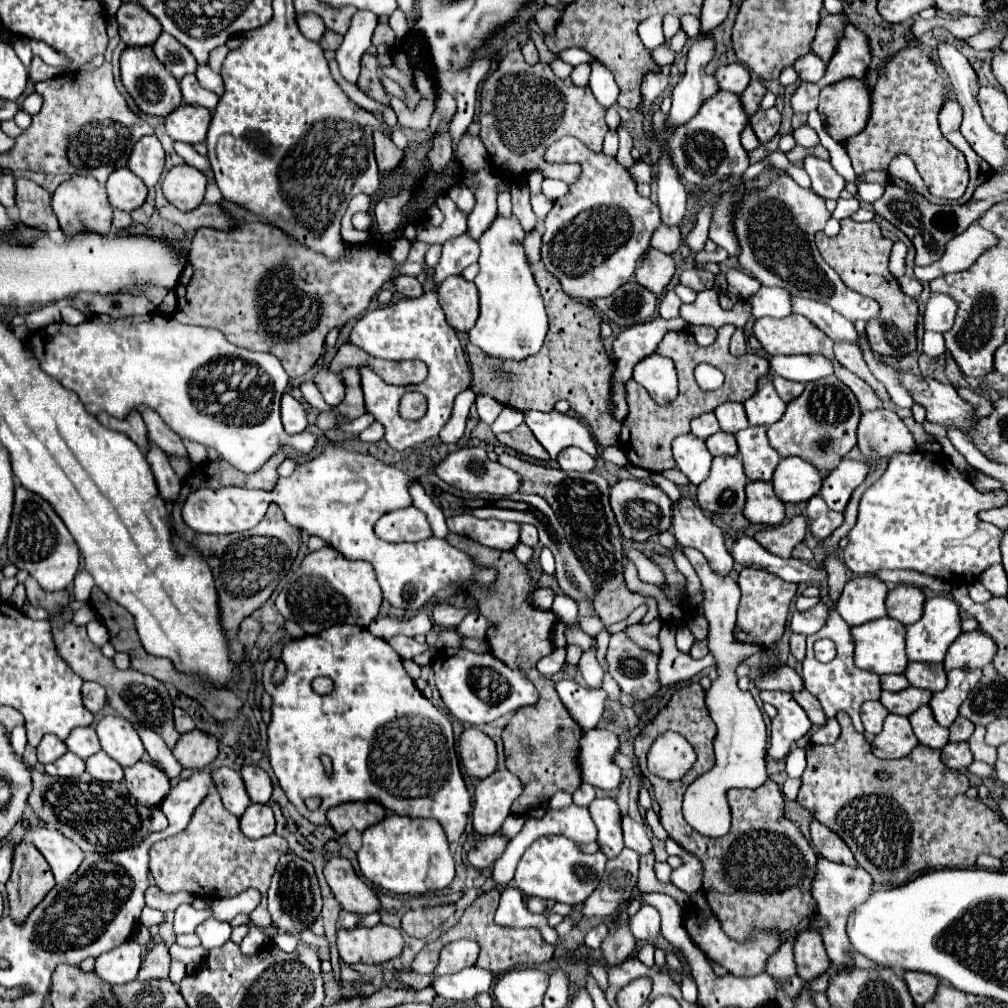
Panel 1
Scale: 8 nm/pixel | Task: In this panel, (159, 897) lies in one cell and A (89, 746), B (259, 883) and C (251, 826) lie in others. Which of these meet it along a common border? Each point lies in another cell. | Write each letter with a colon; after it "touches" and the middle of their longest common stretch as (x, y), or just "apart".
A: apart
B: touches (173, 893)
C: apart

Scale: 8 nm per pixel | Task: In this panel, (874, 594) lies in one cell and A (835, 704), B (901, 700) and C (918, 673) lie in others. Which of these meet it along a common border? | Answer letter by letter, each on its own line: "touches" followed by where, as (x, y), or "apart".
A: touches (841, 615)
B: apart
C: apart

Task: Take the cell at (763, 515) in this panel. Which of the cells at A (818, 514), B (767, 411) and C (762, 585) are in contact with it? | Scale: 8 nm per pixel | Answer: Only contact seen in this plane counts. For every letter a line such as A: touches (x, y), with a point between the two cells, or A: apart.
A: apart
B: apart
C: apart

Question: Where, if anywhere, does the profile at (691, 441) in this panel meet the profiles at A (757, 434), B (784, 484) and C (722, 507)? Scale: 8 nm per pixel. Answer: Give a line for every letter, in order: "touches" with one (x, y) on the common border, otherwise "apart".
A: apart
B: apart
C: touches (708, 475)

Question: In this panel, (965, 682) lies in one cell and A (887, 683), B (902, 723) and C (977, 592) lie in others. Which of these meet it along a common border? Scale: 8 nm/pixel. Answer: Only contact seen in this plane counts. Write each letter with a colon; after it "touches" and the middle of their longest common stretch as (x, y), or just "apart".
A: apart
B: apart
C: apart

